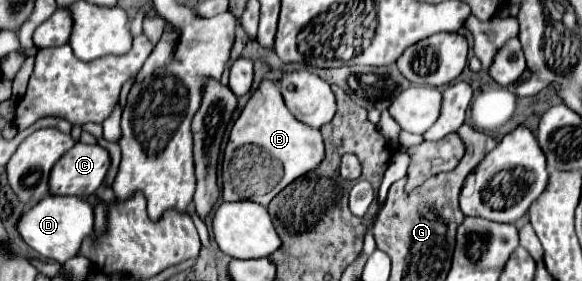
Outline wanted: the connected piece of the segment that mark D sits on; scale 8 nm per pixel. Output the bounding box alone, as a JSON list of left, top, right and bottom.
[19,195,95,263]

